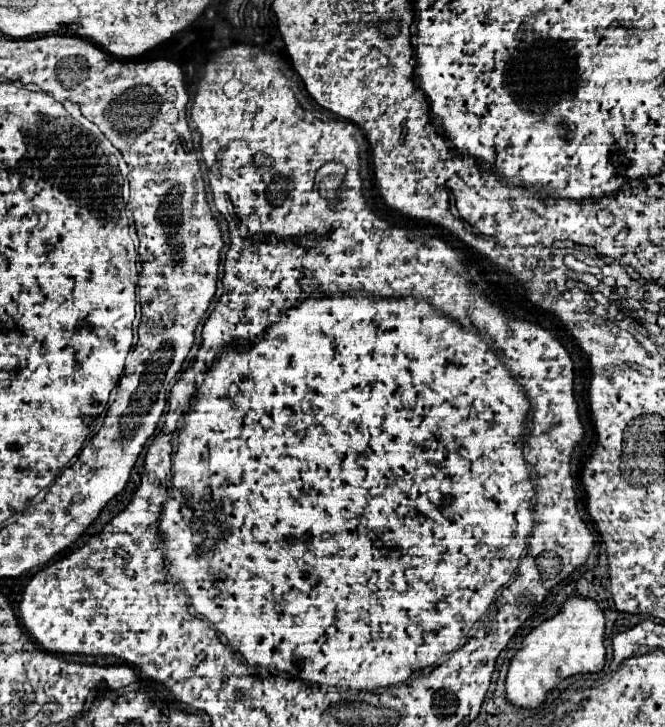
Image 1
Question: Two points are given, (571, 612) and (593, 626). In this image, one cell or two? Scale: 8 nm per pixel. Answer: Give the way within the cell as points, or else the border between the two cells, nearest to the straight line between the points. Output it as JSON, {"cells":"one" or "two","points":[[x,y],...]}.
{"cells":"one","points":[[583,615]]}

